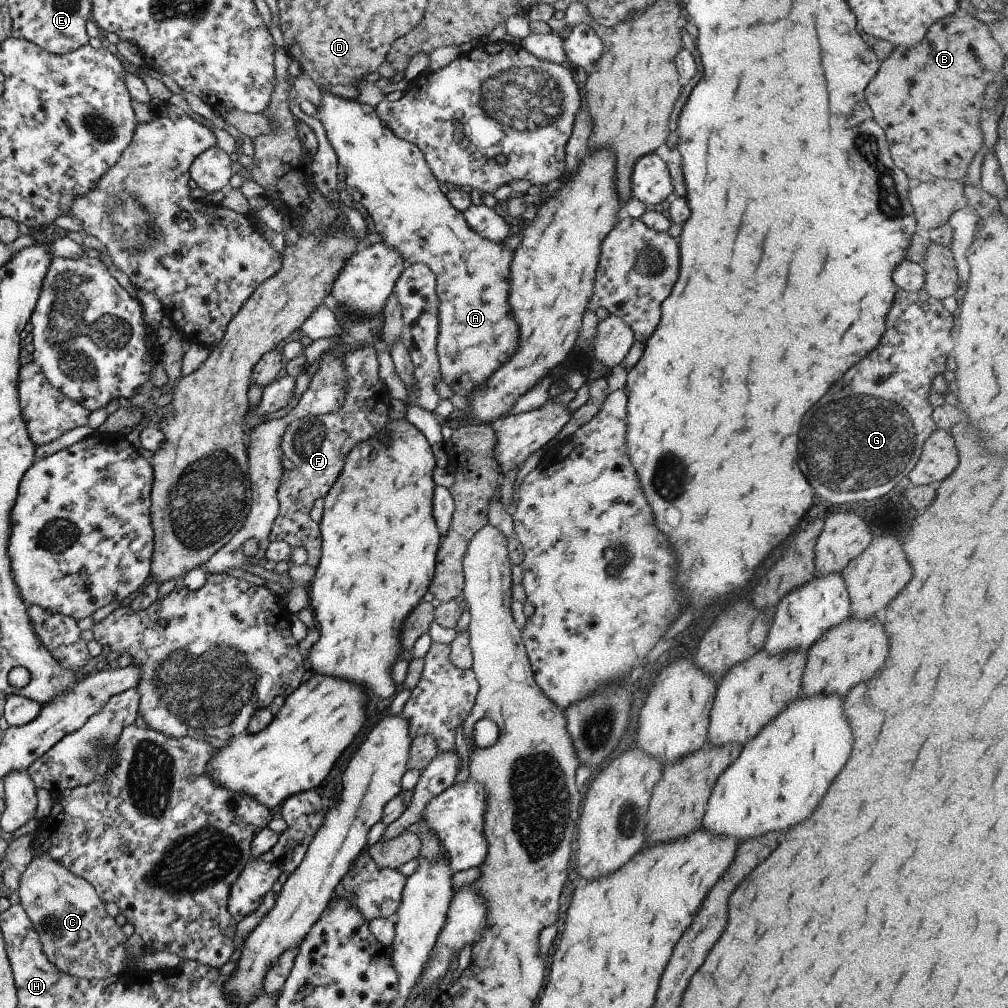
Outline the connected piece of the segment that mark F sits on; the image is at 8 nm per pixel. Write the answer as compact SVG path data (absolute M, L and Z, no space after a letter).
M363 346L346 351L340 362L344 369L344 400L340 410L293 420L280 441L280 450L293 463L293 468L282 470L276 491L278 516L273 520L269 540L284 541L292 550L302 547L306 553L305 564L311 569L318 566L322 553L319 526L308 516L313 502L325 497L340 476L350 451L362 441L370 441L389 424L390 396L379 379L374 348Z

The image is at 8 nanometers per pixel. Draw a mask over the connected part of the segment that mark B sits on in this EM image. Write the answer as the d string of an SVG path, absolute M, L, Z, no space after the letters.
M957 10L933 22L922 41L915 46L894 46L889 56L880 61L877 72L865 86L865 102L875 124L885 132L893 164L907 178L919 182L935 178L963 182L967 166L983 144L978 123L984 114L985 88L1001 77L1001 64L1005 58L999 45L991 38L988 25L967 12Z

